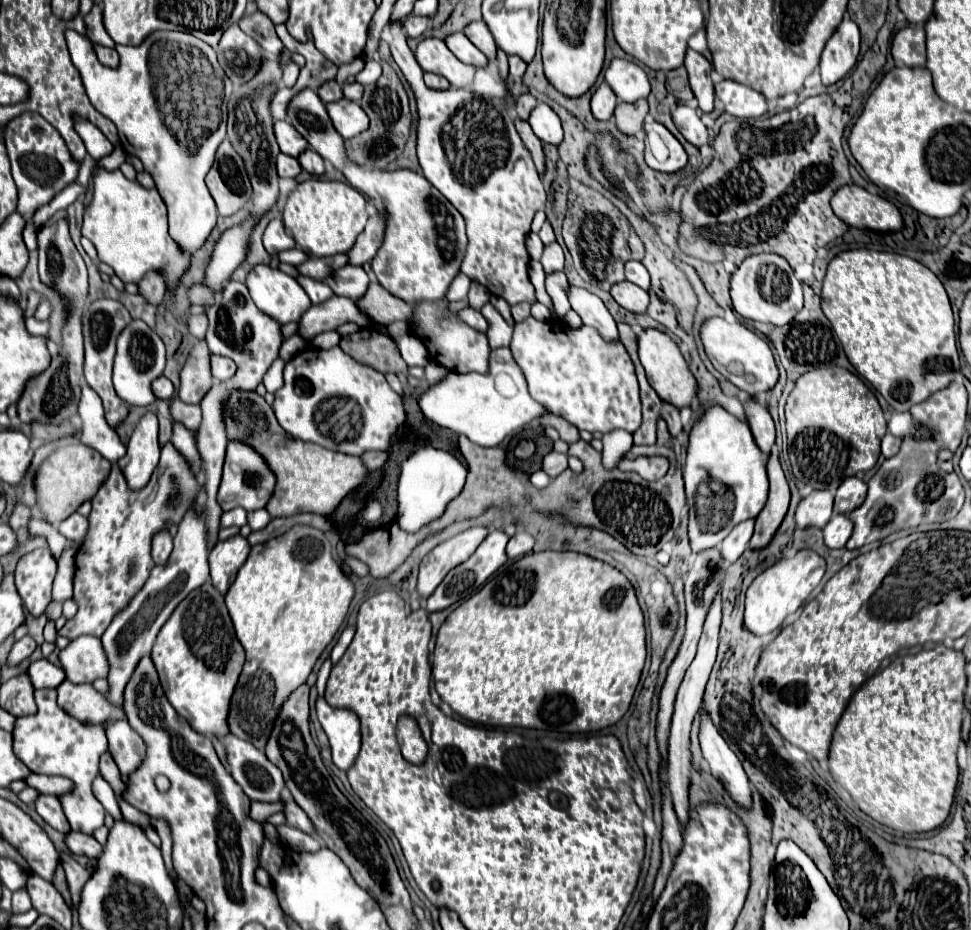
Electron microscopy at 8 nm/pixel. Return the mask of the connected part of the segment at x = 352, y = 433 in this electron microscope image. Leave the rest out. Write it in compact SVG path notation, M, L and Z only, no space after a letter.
M338 345L330 349L306 347L296 353L284 367L284 385L274 393L274 413L286 433L296 439L316 443L324 449L340 451L346 455L362 455L366 451L386 451L398 427L406 423L406 413L398 393L390 389L384 375L368 365L360 365L348 357Z

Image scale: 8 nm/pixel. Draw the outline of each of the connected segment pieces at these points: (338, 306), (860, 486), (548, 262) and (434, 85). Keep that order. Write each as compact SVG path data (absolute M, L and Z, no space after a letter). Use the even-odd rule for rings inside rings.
M332 295L328 301L324 301L320 305L312 305L304 313L304 317L300 319L298 333L302 337L310 339L318 333L332 331L344 323L356 323L358 327L368 327L372 321L364 311L358 309L354 299Z
M848 477L836 491L834 513L848 515L858 509L866 499L866 483L858 477Z
M556 241L550 243L550 245L544 245L542 265L544 265L544 271L546 273L562 271L564 269L564 251L562 251L562 247Z
M424 73L424 81L430 89L448 89L448 81L444 81L444 77L434 75L434 73Z

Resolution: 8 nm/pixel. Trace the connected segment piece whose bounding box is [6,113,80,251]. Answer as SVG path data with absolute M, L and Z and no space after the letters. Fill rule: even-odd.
M24 113L8 123L6 127L6 147L12 161L12 175L18 187L18 213L26 219L24 243L30 251L36 249L36 229L32 225L34 211L48 203L56 193L60 193L78 175L78 163L70 157L64 139L52 125L38 113Z

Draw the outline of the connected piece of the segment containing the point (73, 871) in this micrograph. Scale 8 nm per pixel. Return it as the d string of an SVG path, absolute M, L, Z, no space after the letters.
M64 855L62 857L62 865L66 871L66 879L70 883L70 891L72 891L72 903L76 907L76 901L80 901L80 889L84 885L84 881L90 877L90 873L86 871L86 867L80 867L76 861L72 861L72 857Z

